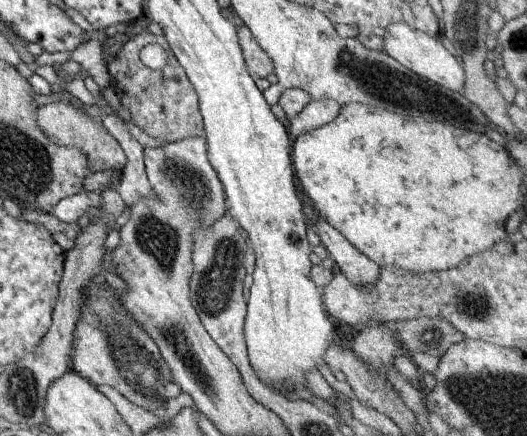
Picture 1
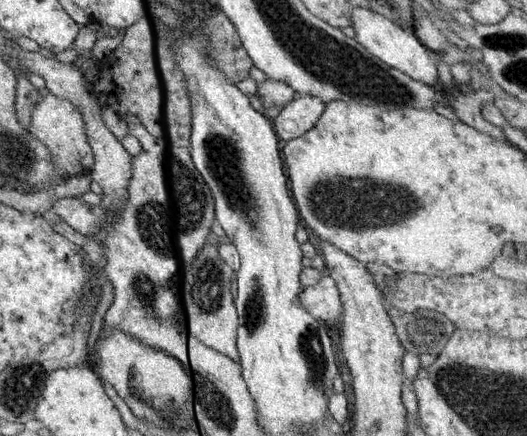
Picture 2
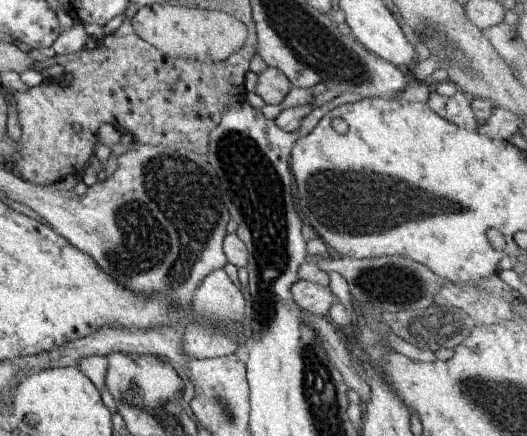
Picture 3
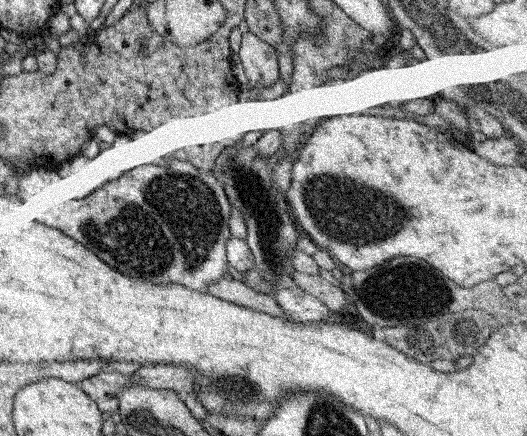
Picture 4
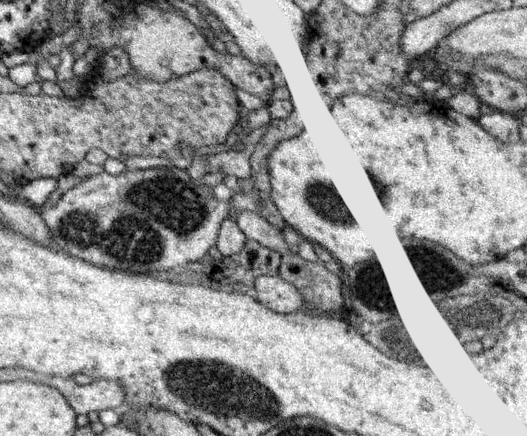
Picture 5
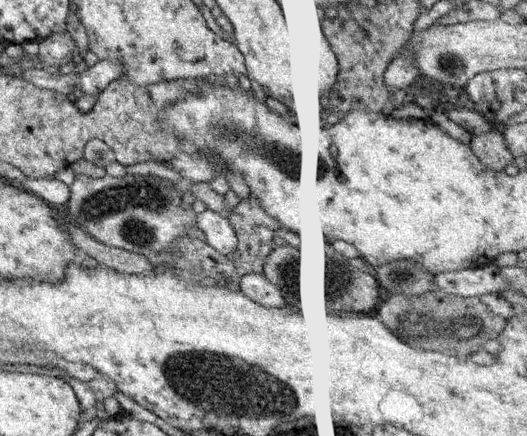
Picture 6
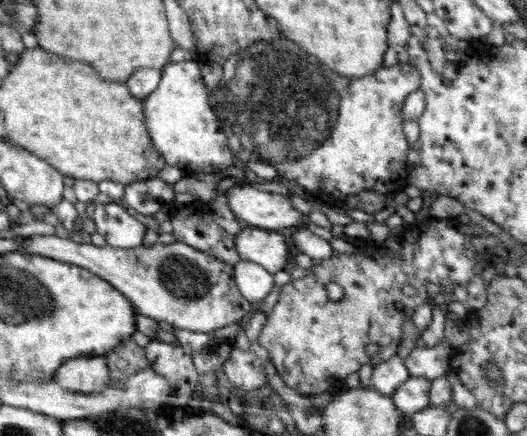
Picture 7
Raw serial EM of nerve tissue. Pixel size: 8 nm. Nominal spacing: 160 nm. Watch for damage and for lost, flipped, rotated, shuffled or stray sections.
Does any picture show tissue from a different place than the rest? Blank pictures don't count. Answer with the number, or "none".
7

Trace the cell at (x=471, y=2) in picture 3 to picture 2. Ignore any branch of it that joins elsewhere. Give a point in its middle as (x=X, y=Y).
(x=493, y=9)

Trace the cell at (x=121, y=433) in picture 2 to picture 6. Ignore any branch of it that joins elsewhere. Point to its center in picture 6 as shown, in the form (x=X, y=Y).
(x=36, y=412)

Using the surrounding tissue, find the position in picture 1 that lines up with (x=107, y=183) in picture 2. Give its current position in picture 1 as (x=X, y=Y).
(x=96, y=185)

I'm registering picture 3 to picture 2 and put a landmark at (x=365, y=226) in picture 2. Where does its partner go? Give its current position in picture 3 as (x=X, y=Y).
(x=372, y=225)

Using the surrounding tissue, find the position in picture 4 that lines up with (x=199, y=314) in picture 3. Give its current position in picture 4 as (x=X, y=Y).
(x=203, y=326)

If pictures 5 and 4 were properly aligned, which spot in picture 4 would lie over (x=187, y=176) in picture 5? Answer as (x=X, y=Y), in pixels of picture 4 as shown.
(x=195, y=182)

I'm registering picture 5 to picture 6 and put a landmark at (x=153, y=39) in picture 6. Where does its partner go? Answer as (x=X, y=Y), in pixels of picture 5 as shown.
(x=143, y=51)

